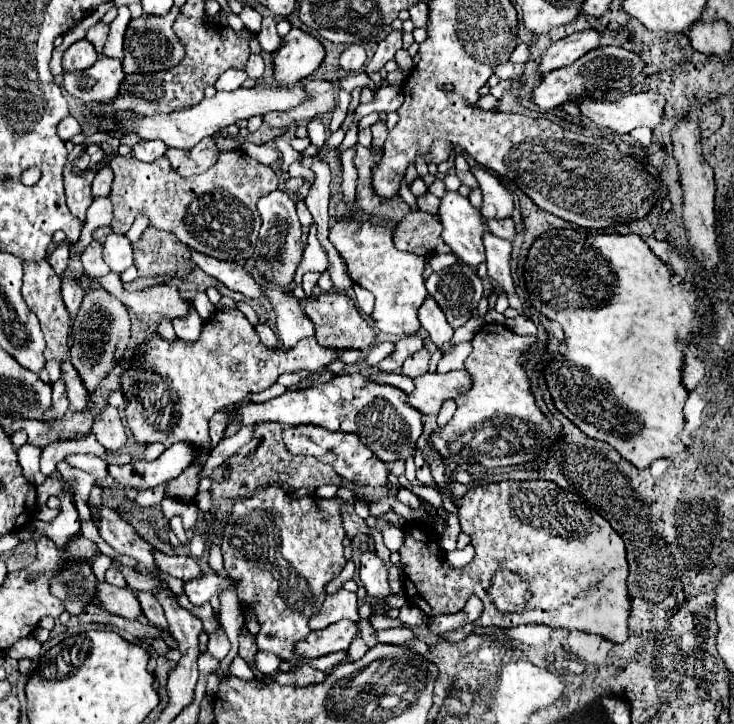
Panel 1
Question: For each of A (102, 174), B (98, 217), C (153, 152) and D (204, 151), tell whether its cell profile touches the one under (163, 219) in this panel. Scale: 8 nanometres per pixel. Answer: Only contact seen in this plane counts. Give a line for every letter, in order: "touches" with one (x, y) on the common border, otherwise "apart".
A: touches (113, 176)
B: touches (113, 208)
C: touches (146, 161)
D: touches (189, 175)

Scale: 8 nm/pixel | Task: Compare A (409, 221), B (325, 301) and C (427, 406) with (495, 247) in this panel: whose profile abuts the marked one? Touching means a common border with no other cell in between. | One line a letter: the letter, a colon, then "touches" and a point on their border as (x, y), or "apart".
A: apart
B: apart
C: apart

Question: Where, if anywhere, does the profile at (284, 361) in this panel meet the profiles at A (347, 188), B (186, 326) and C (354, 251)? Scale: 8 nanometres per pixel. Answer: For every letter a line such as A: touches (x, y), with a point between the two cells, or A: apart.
A: apart
B: touches (197, 339)
C: apart

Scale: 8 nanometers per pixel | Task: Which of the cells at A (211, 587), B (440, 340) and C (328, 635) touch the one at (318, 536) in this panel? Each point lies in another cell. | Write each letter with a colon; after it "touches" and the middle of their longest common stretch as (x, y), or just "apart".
A: touches (236, 581)
B: apart
C: touches (295, 648)

